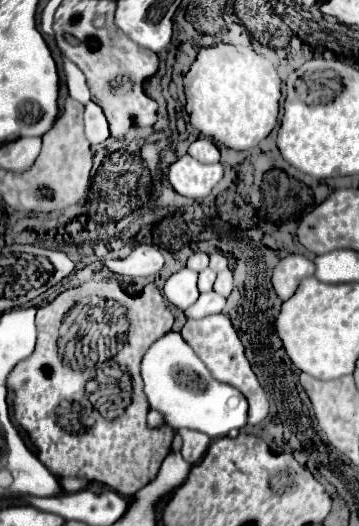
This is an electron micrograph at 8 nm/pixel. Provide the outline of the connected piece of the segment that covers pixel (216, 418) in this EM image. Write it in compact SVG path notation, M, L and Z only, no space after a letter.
M167 332L167 336L161 336L155 344L151 344L141 360L141 376L149 406L163 412L163 420L167 420L167 426L173 430L191 428L209 434L211 438L221 438L227 434L235 438L240 428L247 424L245 396L237 388L215 380L179 332Z

